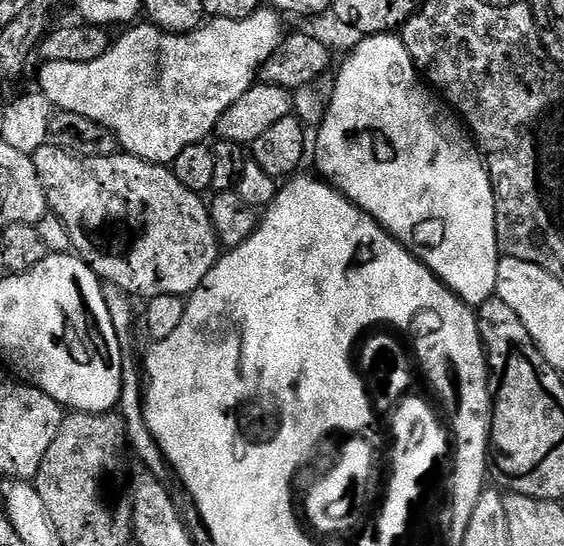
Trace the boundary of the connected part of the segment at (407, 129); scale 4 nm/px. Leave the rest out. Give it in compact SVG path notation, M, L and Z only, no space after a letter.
M399 35L364 36L361 41L361 44L345 58L344 65L336 76L328 113L325 114L324 121L316 132L316 168L321 172L317 173L327 183L343 192L363 212L373 216L398 243L404 245L417 260L423 262L465 304L469 306L484 304L487 300L493 299L496 291L498 262L502 258L502 253L496 241L496 196L492 193L492 179L488 177L488 169L481 153L474 147L474 141L466 131L465 125L426 87L421 73L416 71L416 63L413 62L412 55L406 50L403 39Z

